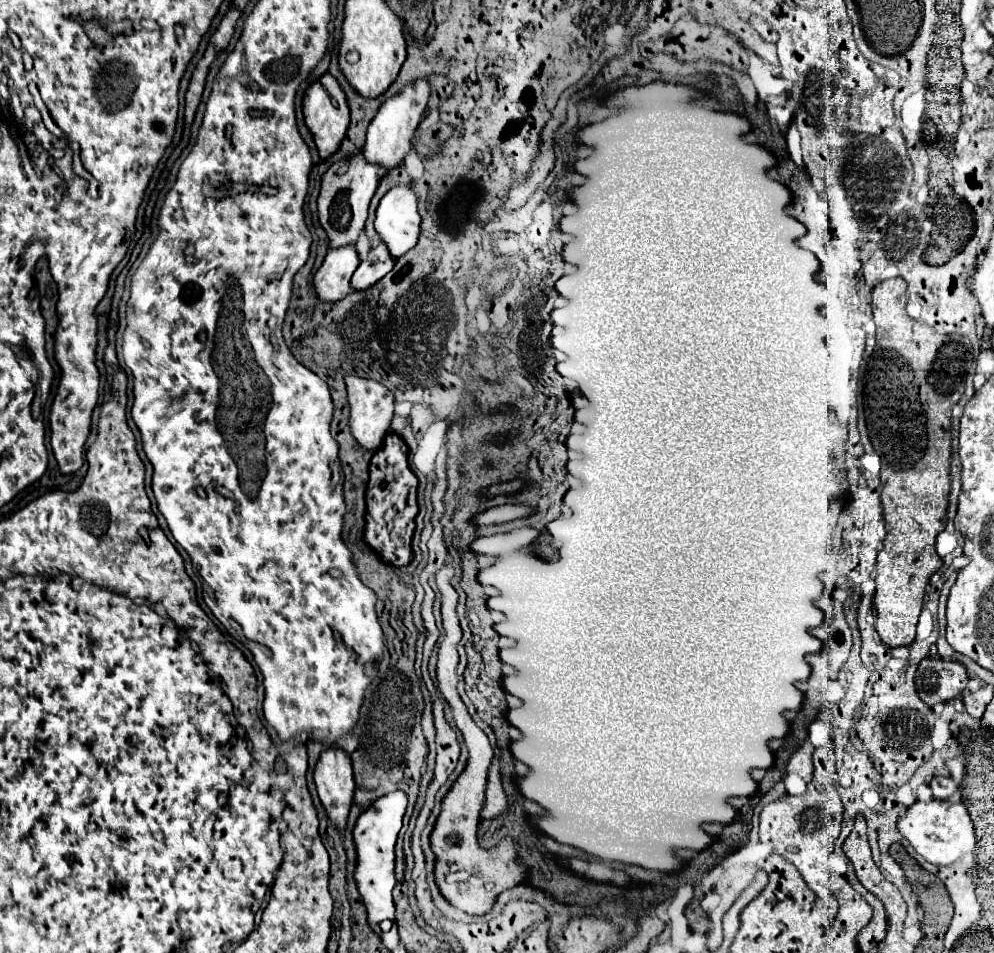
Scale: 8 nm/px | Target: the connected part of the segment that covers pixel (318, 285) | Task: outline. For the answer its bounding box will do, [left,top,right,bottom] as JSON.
[312,245,360,303]

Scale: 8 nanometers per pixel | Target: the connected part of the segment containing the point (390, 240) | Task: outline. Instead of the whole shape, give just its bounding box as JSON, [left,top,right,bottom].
[374,185,420,259]

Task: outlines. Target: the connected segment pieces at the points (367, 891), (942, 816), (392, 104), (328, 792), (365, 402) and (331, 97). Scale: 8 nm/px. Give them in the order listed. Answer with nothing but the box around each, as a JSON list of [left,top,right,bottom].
[[354,791,408,929],[896,799,976,865],[364,79,430,169],[314,745,356,831],[346,375,394,453],[302,75,350,161]]

